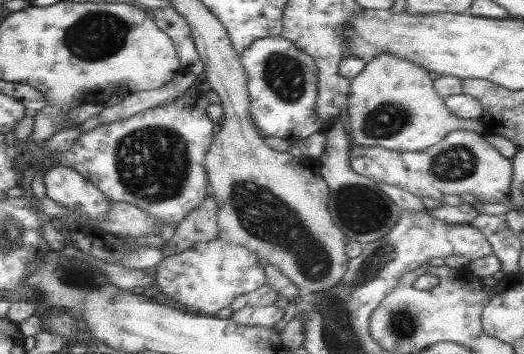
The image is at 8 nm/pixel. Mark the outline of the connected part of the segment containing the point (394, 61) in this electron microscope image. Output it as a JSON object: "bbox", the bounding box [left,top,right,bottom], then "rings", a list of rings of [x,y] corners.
{"bbox":[346,54,484,152],"rings":[[[380,54],[366,62],[358,75],[349,81],[346,111],[352,145],[415,152],[438,143],[452,131],[484,134],[478,118],[460,119],[446,109],[444,100],[432,87],[433,78],[428,70],[392,54]]]}

